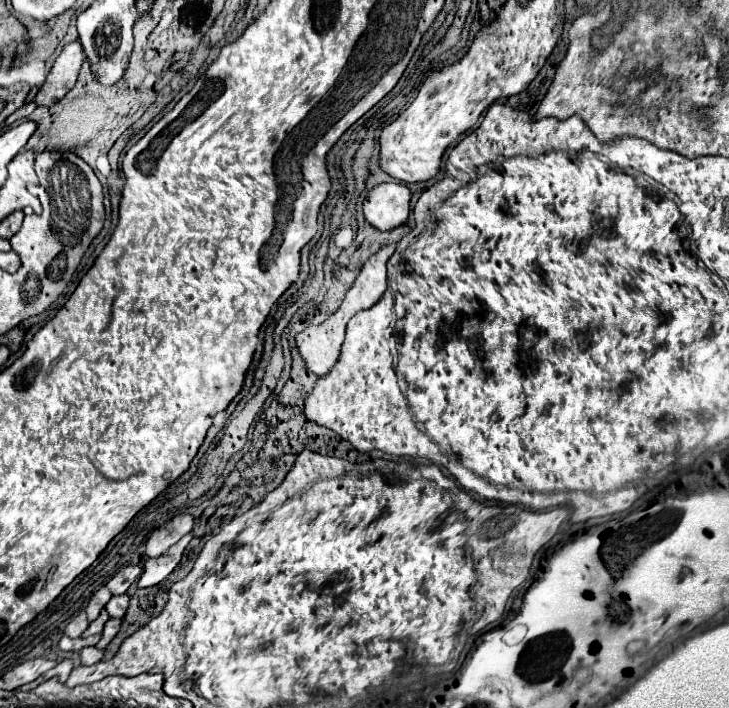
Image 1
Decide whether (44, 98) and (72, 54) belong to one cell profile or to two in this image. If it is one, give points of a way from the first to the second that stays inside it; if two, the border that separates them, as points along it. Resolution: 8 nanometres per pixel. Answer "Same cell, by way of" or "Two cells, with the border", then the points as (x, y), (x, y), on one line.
Same cell, by way of (63, 79)

